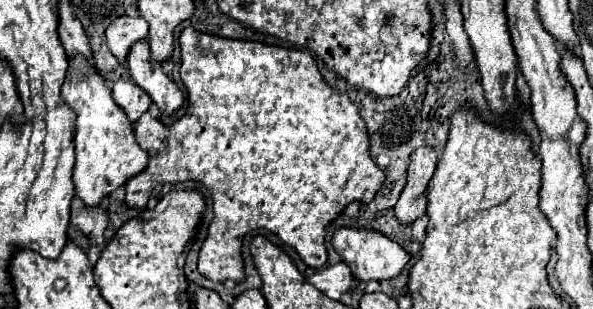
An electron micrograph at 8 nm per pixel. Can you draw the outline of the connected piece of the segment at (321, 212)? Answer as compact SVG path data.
M195 28L181 30L179 44L179 74L189 94L187 110L173 126L165 126L149 112L133 124L137 144L149 154L149 164L141 174L125 182L127 206L143 210L151 190L159 182L199 180L213 196L213 222L209 224L197 262L205 278L215 282L227 278L233 282L243 280L241 240L255 228L273 230L285 244L291 244L293 250L299 252L307 266L321 268L327 262L325 226L341 214L349 202L371 202L385 178L369 156L369 136L357 106L347 94L325 84L309 52L209 36Z

